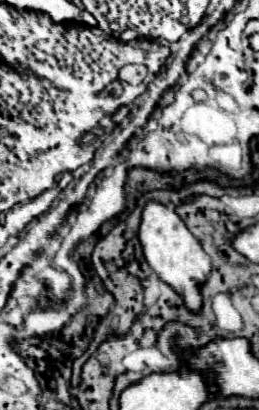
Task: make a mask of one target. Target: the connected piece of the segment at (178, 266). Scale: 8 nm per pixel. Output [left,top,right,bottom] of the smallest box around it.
[138,201,212,311]

